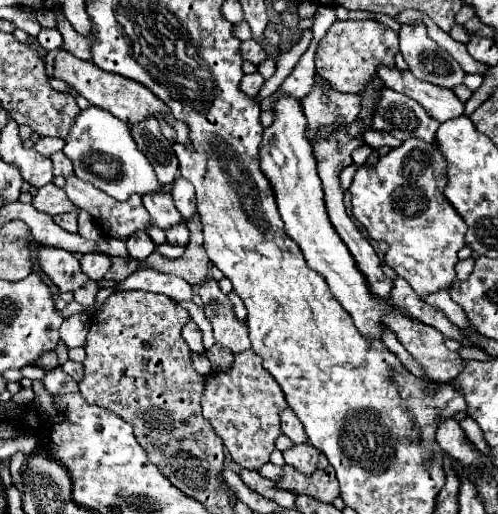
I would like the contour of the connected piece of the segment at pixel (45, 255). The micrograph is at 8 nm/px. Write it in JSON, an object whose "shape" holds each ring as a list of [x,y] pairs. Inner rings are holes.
{"shape":[[[40,244],[36,246],[36,252],[42,272],[58,286],[60,292],[76,292],[78,288],[86,286],[86,282],[90,280],[82,272],[80,262],[70,252]]]}

